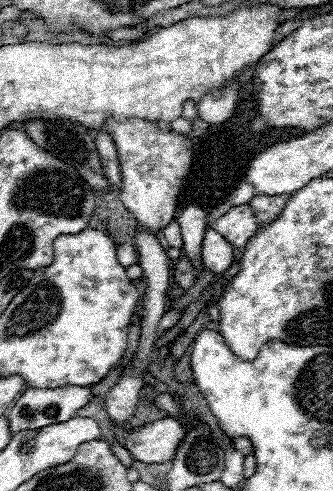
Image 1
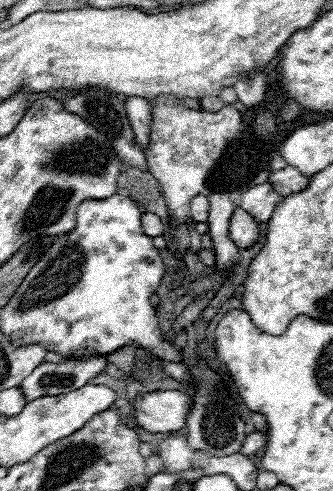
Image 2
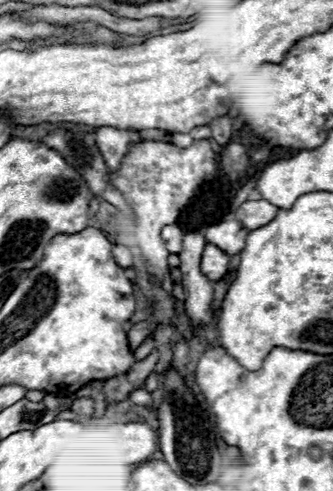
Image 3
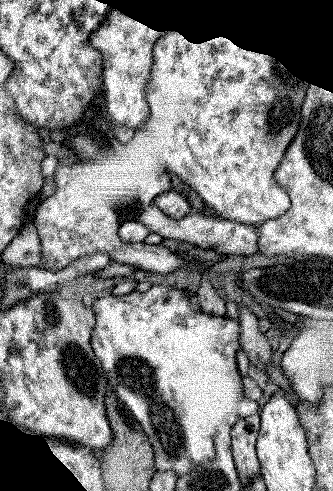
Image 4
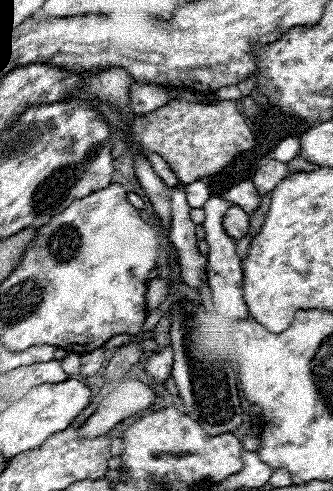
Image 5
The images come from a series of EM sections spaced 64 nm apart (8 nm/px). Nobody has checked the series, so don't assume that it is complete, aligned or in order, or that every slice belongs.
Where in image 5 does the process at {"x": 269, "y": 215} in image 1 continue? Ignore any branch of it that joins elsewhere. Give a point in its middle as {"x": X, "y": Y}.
{"x": 264, "y": 178}

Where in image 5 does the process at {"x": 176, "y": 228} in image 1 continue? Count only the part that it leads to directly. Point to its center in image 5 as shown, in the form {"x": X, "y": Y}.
{"x": 198, "y": 193}

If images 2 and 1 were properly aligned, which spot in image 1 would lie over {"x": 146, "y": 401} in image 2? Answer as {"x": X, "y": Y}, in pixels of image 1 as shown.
{"x": 129, "y": 429}

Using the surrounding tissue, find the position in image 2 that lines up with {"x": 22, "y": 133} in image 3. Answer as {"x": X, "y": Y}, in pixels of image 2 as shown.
{"x": 52, "y": 96}

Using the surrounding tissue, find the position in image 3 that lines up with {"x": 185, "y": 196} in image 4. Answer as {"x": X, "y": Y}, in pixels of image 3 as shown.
{"x": 225, "y": 271}

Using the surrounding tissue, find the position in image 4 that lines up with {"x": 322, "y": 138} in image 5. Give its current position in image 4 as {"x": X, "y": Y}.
{"x": 123, "y": 95}

